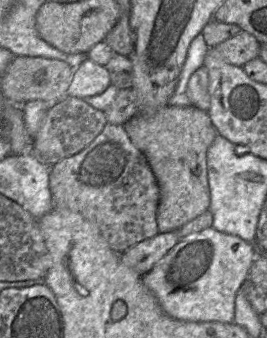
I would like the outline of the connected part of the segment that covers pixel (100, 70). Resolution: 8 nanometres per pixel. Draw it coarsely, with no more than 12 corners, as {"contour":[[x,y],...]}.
{"contour":[[86,59],[74,68],[67,97],[84,99],[111,85],[105,66]]}

